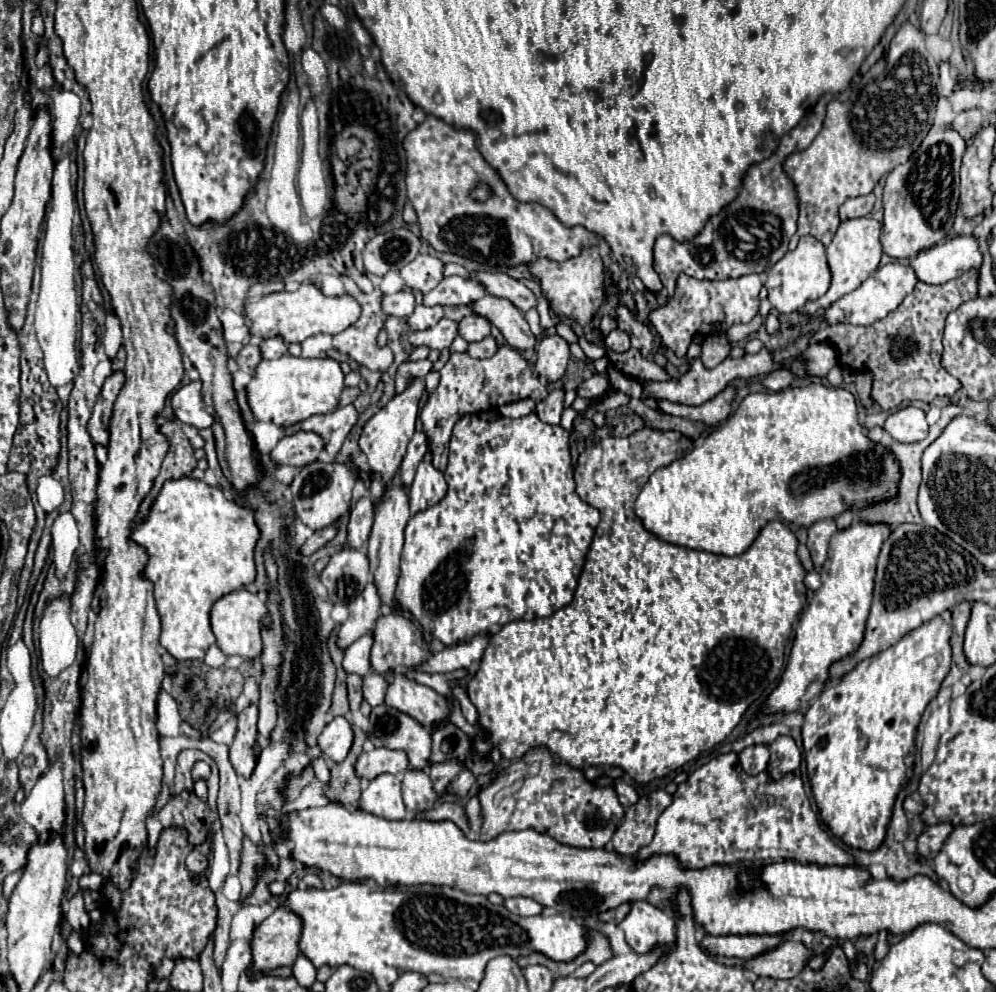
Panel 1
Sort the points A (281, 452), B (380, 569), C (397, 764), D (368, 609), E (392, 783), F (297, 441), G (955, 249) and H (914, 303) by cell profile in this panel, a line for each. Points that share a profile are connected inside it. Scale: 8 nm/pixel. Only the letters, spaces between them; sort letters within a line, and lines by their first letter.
A F
B
C
D
E
G
H

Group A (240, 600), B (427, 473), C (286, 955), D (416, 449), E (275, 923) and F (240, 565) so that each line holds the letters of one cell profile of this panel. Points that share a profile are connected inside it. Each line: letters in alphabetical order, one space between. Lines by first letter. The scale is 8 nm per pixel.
A
B
C E
D
F

